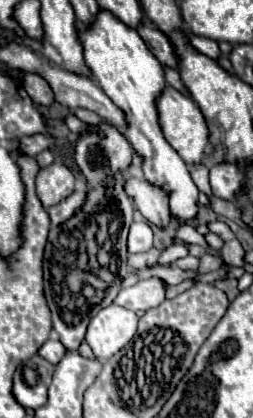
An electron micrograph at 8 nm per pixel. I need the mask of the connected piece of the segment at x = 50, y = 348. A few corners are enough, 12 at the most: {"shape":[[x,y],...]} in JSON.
{"shape":[[49,339],[38,354],[57,364],[66,349],[57,339]]}

